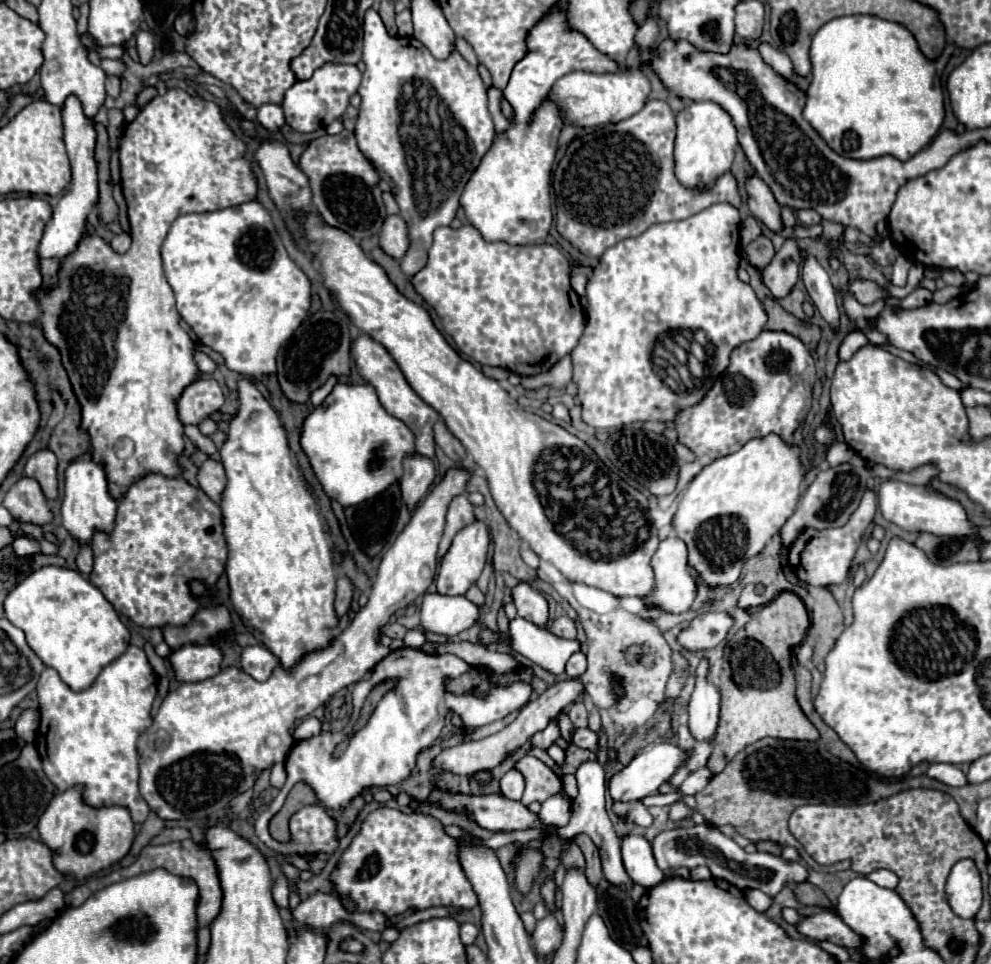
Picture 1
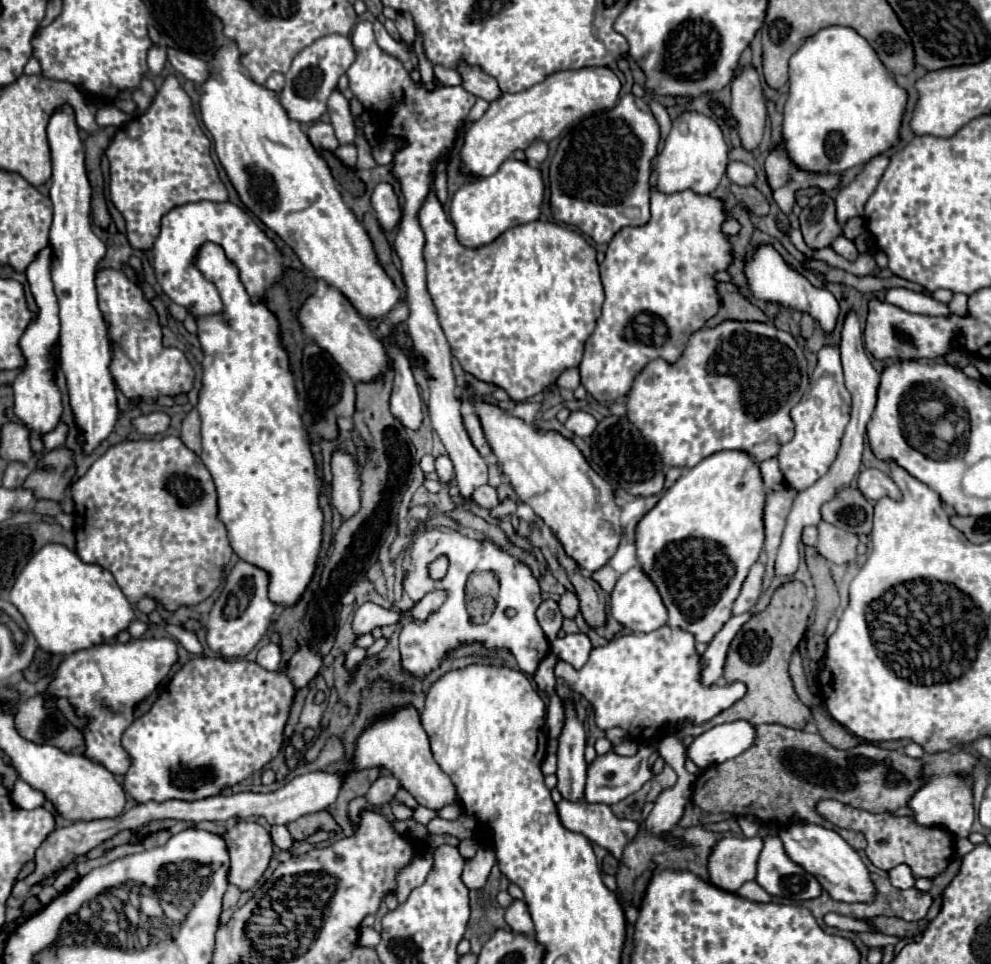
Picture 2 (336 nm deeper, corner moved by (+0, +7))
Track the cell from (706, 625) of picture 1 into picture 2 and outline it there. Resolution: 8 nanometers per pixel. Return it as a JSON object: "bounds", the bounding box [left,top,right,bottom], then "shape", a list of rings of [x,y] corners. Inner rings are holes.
{"bounds":[732,563,764,615],"shape":[[[756,563],[750,569],[750,573],[748,573],[744,585],[742,585],[742,591],[740,591],[740,595],[738,595],[736,603],[734,603],[734,609],[732,609],[734,615],[740,615],[740,613],[744,613],[744,611],[748,611],[748,609],[752,609],[756,605],[756,601],[760,597],[762,577],[764,577],[764,565]]]}

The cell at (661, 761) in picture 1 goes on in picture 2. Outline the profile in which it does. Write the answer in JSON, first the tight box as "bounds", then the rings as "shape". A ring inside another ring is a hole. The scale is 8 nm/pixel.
{"bounds":[688,719,756,769],"shape":[[[740,719],[716,725],[694,739],[694,743],[688,747],[688,757],[700,769],[706,769],[724,763],[726,759],[738,757],[742,751],[752,747],[754,739],[756,739],[756,729],[748,721]]]}

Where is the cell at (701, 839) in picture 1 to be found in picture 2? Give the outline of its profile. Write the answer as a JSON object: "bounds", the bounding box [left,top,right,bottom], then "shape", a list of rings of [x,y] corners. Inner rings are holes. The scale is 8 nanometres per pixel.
{"bounds":[756,837,822,901],"shape":[[[780,837],[766,839],[758,861],[756,881],[770,895],[786,897],[792,901],[816,899],[822,893],[818,879],[788,859]]]}

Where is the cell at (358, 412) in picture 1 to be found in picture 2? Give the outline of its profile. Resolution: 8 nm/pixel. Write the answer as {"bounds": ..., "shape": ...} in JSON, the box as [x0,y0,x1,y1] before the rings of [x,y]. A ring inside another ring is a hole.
{"bounds":[332,449,360,519],"shape":[[[344,449],[332,455],[332,507],[342,515],[342,519],[350,519],[358,513],[360,507],[360,473],[358,463]]]}

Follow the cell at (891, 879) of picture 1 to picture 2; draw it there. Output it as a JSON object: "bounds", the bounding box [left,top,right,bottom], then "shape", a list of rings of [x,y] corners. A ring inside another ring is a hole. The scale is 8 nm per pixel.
{"bounds":[888,863,916,889],"shape":[[[900,863],[898,867],[890,869],[888,871],[888,877],[890,877],[890,883],[894,887],[898,887],[898,889],[910,889],[916,883],[916,879],[914,879],[910,867],[906,867],[906,863]]]}

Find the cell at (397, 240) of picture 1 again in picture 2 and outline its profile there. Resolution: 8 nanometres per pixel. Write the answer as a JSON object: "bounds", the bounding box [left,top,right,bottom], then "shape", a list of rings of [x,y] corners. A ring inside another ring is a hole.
{"bounds":[372,183,402,231],"shape":[[[378,183],[372,193],[372,207],[376,209],[376,217],[384,231],[392,231],[402,217],[402,209],[398,203],[398,195],[390,183]]]}

